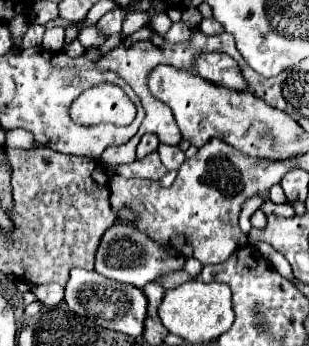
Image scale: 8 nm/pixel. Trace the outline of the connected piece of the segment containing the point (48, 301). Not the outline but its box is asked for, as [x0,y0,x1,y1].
[31,283,63,307]

